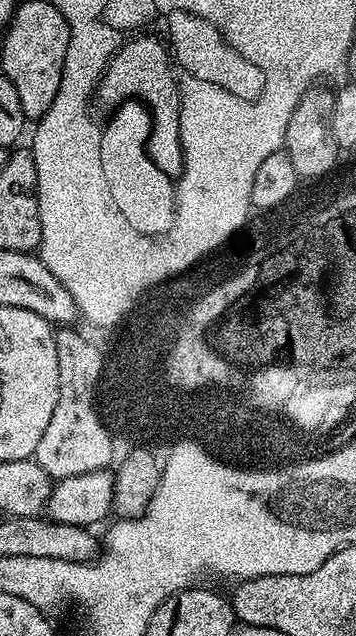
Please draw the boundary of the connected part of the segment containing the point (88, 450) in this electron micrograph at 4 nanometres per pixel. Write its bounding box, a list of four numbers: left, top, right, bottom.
[32,328,110,480]

